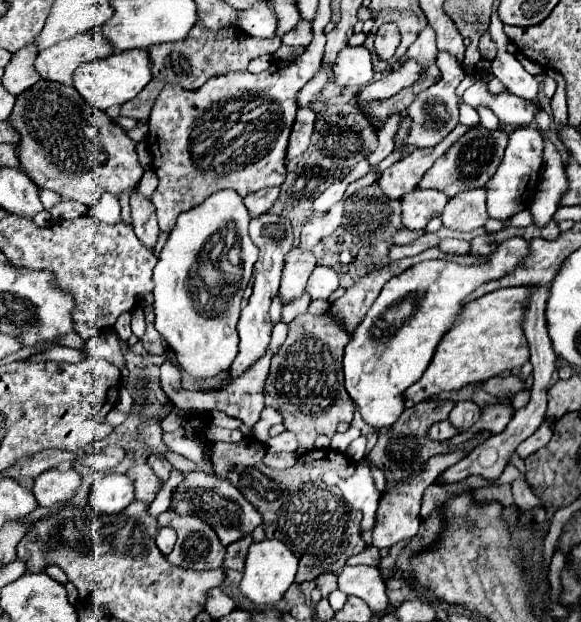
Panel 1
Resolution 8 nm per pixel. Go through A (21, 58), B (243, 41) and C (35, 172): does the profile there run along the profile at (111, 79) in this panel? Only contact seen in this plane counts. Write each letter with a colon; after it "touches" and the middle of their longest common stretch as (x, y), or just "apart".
A: apart
B: touches (149, 64)
C: touches (86, 100)

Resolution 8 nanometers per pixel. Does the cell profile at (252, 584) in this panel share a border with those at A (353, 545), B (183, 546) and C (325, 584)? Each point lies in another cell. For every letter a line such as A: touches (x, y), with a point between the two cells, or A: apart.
A: touches (290, 551)
B: apart
C: apart

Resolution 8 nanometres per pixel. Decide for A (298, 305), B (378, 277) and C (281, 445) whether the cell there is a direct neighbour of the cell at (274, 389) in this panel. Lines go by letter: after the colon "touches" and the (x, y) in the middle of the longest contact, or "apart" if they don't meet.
A: touches (296, 317)
B: touches (340, 323)
C: touches (296, 437)

